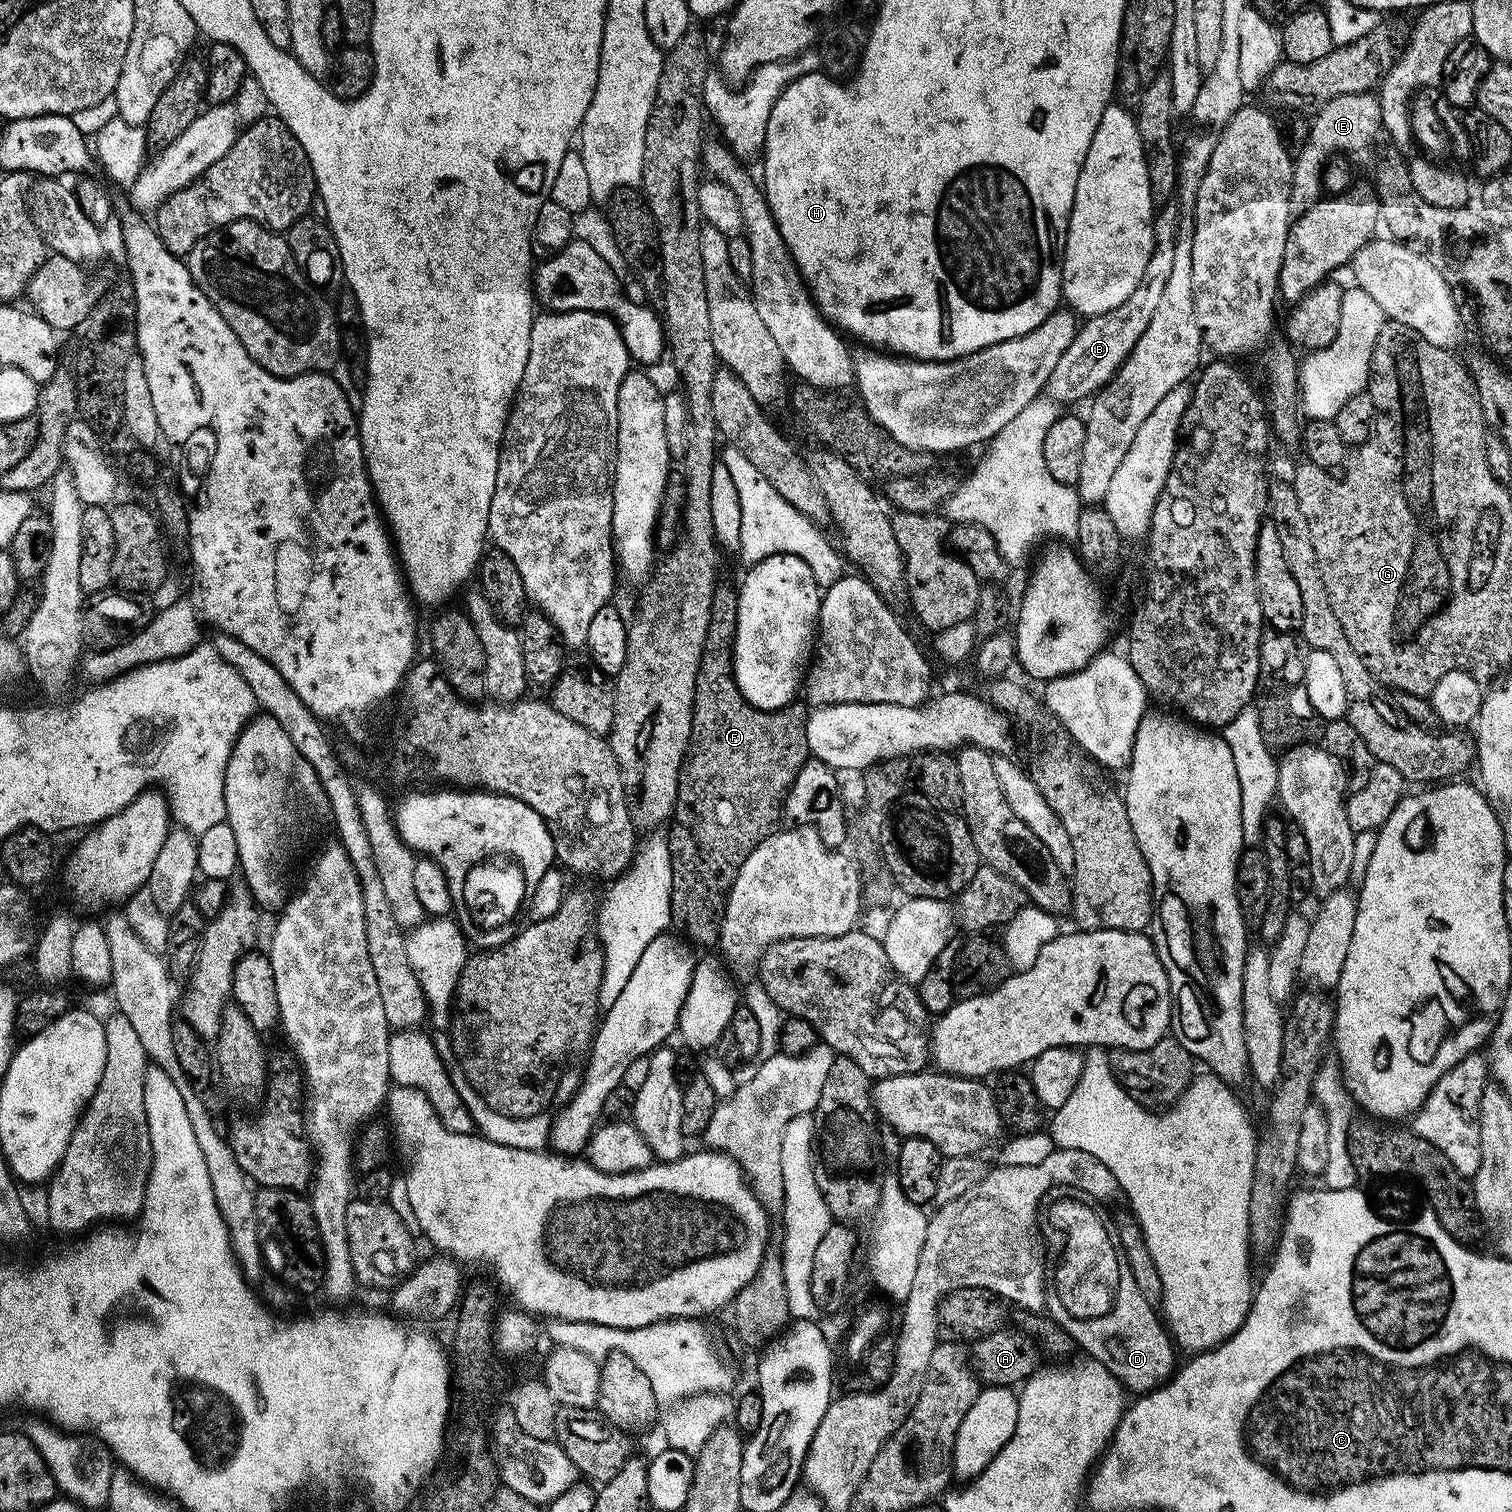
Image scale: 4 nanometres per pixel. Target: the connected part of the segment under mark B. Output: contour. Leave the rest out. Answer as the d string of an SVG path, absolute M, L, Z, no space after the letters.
M1171 200L1159 207L1152 221L1155 246L1146 264L1142 282L1121 306L1107 311L1106 314L1089 317L1081 323L1070 346L1058 358L1058 364L1054 366L1048 379L1046 388L1053 403L1063 406L1084 399L1087 401L1113 379L1129 357L1136 342L1150 324L1172 271L1175 238L1181 215L1182 208L1177 201Z

